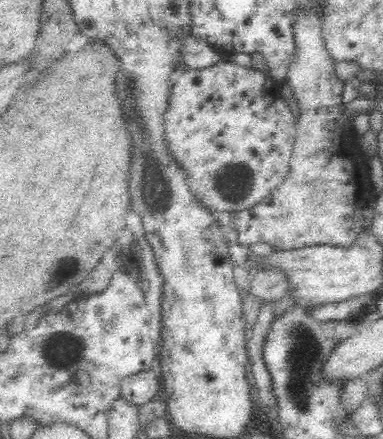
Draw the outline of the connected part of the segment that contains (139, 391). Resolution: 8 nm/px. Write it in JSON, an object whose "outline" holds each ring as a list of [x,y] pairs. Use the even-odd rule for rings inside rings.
{"outline":[[[152,369],[123,378],[118,399],[139,408],[148,404],[156,398],[156,392],[159,388],[157,378]]]}

